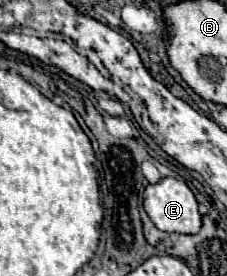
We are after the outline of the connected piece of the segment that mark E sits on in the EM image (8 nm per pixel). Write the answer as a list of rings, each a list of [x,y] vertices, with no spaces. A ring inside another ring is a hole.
[[[162,178],[144,190],[144,210],[162,232],[198,234],[202,218],[192,190],[181,178]]]

